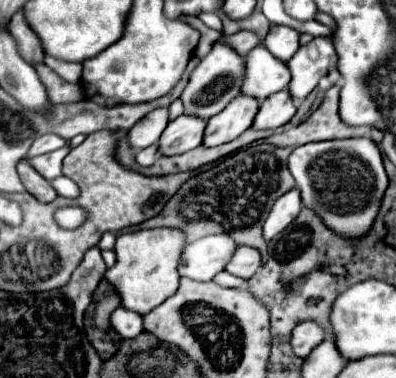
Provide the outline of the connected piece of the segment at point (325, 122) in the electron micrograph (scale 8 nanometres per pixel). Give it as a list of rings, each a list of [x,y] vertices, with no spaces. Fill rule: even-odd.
[[[333,85],[323,103],[299,125],[265,137],[261,141],[279,145],[279,147],[295,147],[311,141],[327,141],[327,139],[347,139],[347,137],[367,137],[371,127],[349,127],[339,117],[339,85]]]

